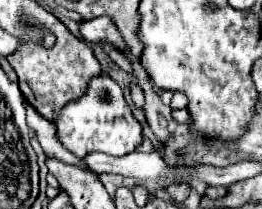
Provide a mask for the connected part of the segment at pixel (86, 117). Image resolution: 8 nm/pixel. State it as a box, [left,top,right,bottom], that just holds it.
[56,73,144,157]

